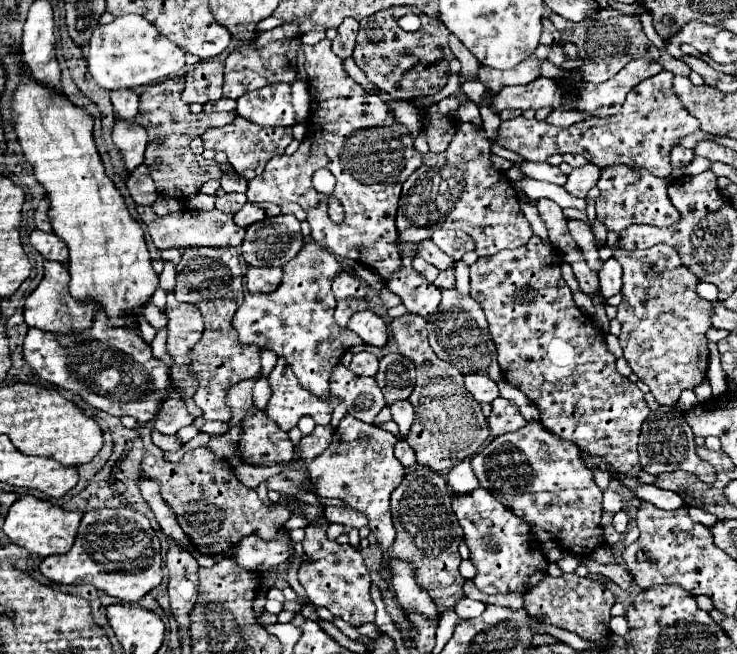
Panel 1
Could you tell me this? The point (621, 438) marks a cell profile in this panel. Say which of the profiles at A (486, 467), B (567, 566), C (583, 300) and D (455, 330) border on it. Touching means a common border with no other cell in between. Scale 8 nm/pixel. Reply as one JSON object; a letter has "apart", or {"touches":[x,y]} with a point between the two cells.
{"A":{"touches":[560,437]},"B":"apart","C":{"touches":[579,308]},"D":{"touches":[489,332]}}

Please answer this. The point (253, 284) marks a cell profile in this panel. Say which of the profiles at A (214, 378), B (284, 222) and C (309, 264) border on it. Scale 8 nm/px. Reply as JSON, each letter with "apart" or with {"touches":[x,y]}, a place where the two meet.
{"A":{"touches":[244,284]},"B":{"touches":[264,267]},"C":{"touches":[268,292]}}

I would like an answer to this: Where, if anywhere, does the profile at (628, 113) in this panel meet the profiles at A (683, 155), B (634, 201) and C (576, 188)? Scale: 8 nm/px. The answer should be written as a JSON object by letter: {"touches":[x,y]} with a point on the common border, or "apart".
{"A":{"touches":[670,157]},"B":{"touches":[637,168]},"C":{"touches":[595,164]}}

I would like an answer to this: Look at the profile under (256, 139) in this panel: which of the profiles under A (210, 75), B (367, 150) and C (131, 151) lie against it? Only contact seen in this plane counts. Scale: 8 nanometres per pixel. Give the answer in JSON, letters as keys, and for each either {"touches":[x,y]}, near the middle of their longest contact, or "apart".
{"A":"apart","B":{"touches":[265,166]},"C":"apart"}

